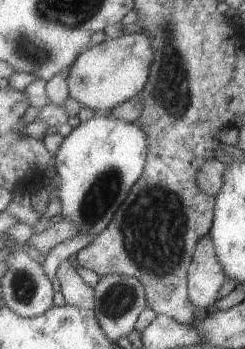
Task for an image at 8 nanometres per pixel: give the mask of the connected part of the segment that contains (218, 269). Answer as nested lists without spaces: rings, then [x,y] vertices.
[[[210,234],[199,239],[189,272],[191,302],[206,313],[214,309],[220,289],[226,283],[224,267],[216,255],[216,246]]]

